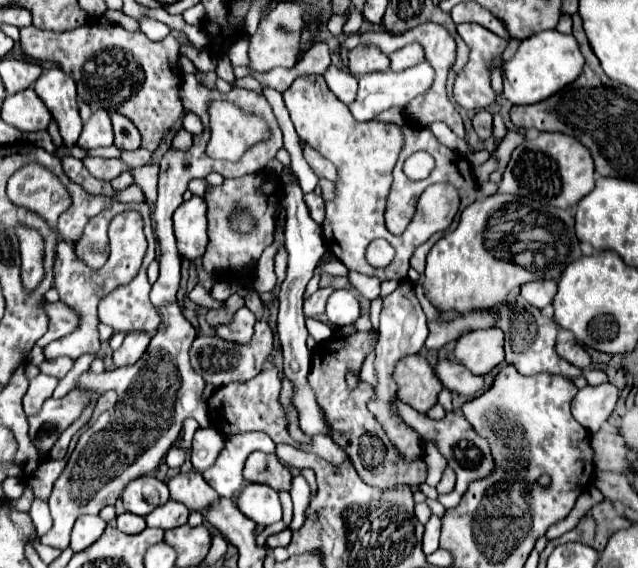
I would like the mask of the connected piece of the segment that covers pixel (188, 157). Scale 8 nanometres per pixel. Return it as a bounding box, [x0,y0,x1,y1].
[40,75,282,551]

